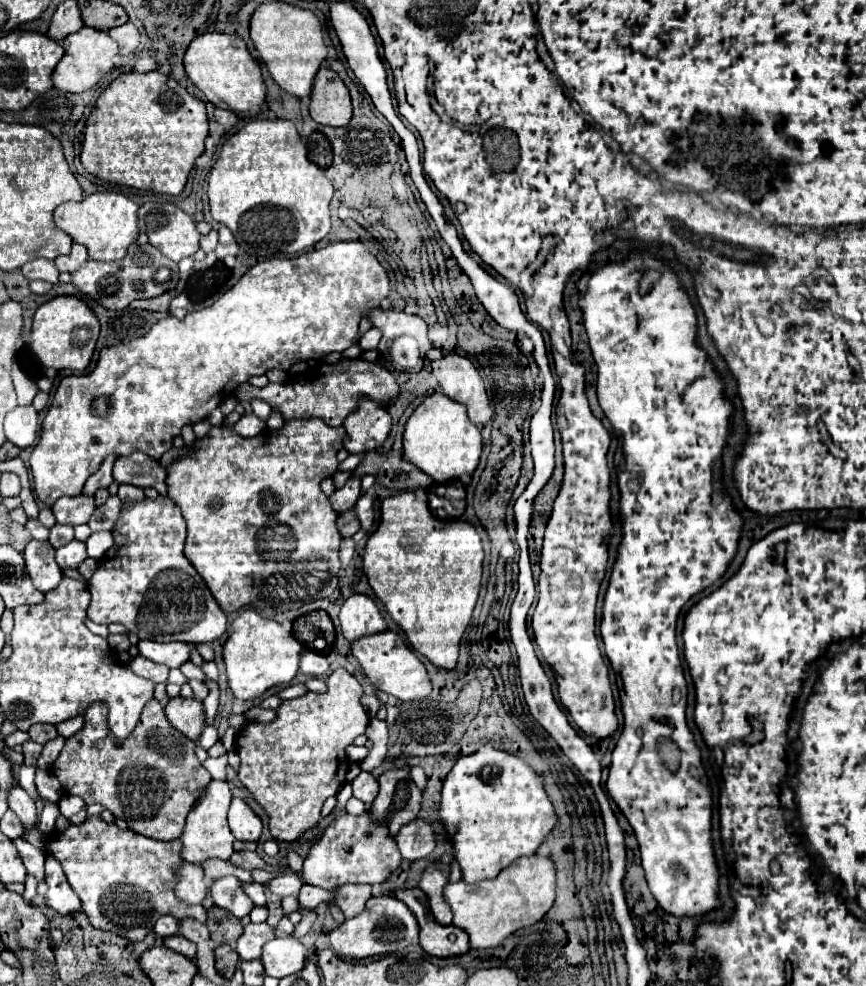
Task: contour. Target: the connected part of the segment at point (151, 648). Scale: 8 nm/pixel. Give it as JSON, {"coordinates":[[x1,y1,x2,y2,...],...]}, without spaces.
{"coordinates":[[140,639,138,641,138,651,142,657,162,663,166,667,180,667,186,659,190,659,190,645,178,643,178,641,150,641,150,639]]}

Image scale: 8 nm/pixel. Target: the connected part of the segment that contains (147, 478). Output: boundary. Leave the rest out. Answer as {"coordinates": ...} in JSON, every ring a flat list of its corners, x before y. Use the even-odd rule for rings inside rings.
{"coordinates":[[134,451,134,455,128,455,126,459,116,459,114,481,118,485,130,483,140,489,154,487,162,497,166,495,166,469,162,469,156,459,150,459,148,467,148,455,142,455,140,451]]}

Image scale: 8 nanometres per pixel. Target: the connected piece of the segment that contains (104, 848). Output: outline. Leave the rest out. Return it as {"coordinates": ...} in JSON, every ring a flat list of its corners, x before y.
{"coordinates":[[100,815,88,817,82,825,70,825,66,831,52,831,50,833,50,845,48,853,54,855,68,877,70,887,82,901,82,911,86,911,86,917,96,929,112,931,118,937,124,937,132,943,142,941,152,929,160,915,172,913,178,915,178,919,194,917,196,921,204,923,206,909,200,907,182,907,174,895,174,881,178,873,178,865,186,863,182,857,182,843,180,839,174,841,156,841,150,837,142,837,130,829,120,829,116,823,104,823]]}

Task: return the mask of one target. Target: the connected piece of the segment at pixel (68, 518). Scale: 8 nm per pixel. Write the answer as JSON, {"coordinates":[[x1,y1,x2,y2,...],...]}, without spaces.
{"coordinates":[[78,495,78,497,62,497,50,509,56,517,56,523,74,527,74,525,80,525,80,523,88,523,96,505,94,505,92,497]]}

